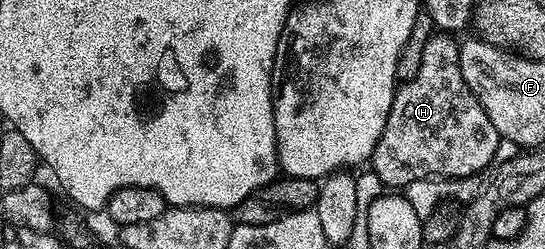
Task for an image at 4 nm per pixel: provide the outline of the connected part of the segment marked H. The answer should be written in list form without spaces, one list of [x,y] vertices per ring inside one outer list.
[[[433,33],[422,52],[422,69],[418,69],[418,77],[403,80],[396,88],[390,117],[386,117],[382,137],[378,137],[378,145],[370,156],[370,170],[381,178],[385,188],[405,189],[414,181],[433,177],[448,180],[476,177],[483,167],[493,166],[500,134],[494,125],[490,125],[490,117],[486,117],[475,93],[466,85],[458,65],[460,48],[457,40],[452,39],[455,38],[448,33]]]

